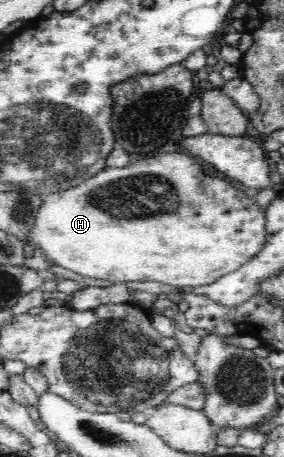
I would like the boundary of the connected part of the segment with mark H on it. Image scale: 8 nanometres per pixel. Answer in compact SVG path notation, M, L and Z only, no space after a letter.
M177 151L164 153L147 152L140 155L132 155L123 166L109 167L105 165L105 167L91 174L79 185L48 194L35 214L31 229L27 229L27 233L23 236L22 240L24 241L25 250L28 252L28 255L33 251L39 251L45 259L48 259L54 265L59 265L59 267L63 267L67 271L73 271L73 273L77 273L81 277L105 279L113 283L160 281L180 288L187 287L187 285L195 288L213 283L224 273L229 273L231 270L237 269L241 264L244 264L256 252L256 249L263 245L265 213L256 209L254 198L247 197L242 190L237 190L237 187L233 187L225 179L220 179L219 174L209 175L203 169L203 164L199 165L197 161L199 159L195 159L195 156Z

